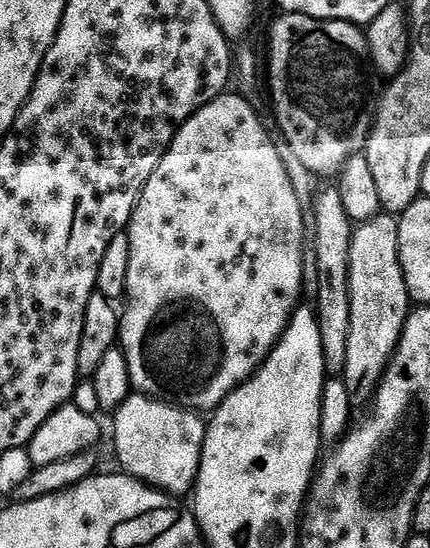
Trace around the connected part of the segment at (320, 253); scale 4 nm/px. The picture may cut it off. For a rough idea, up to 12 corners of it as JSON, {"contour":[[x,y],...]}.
{"contour":[[339,187],[316,193],[318,319],[327,371],[350,338],[354,222]]}

